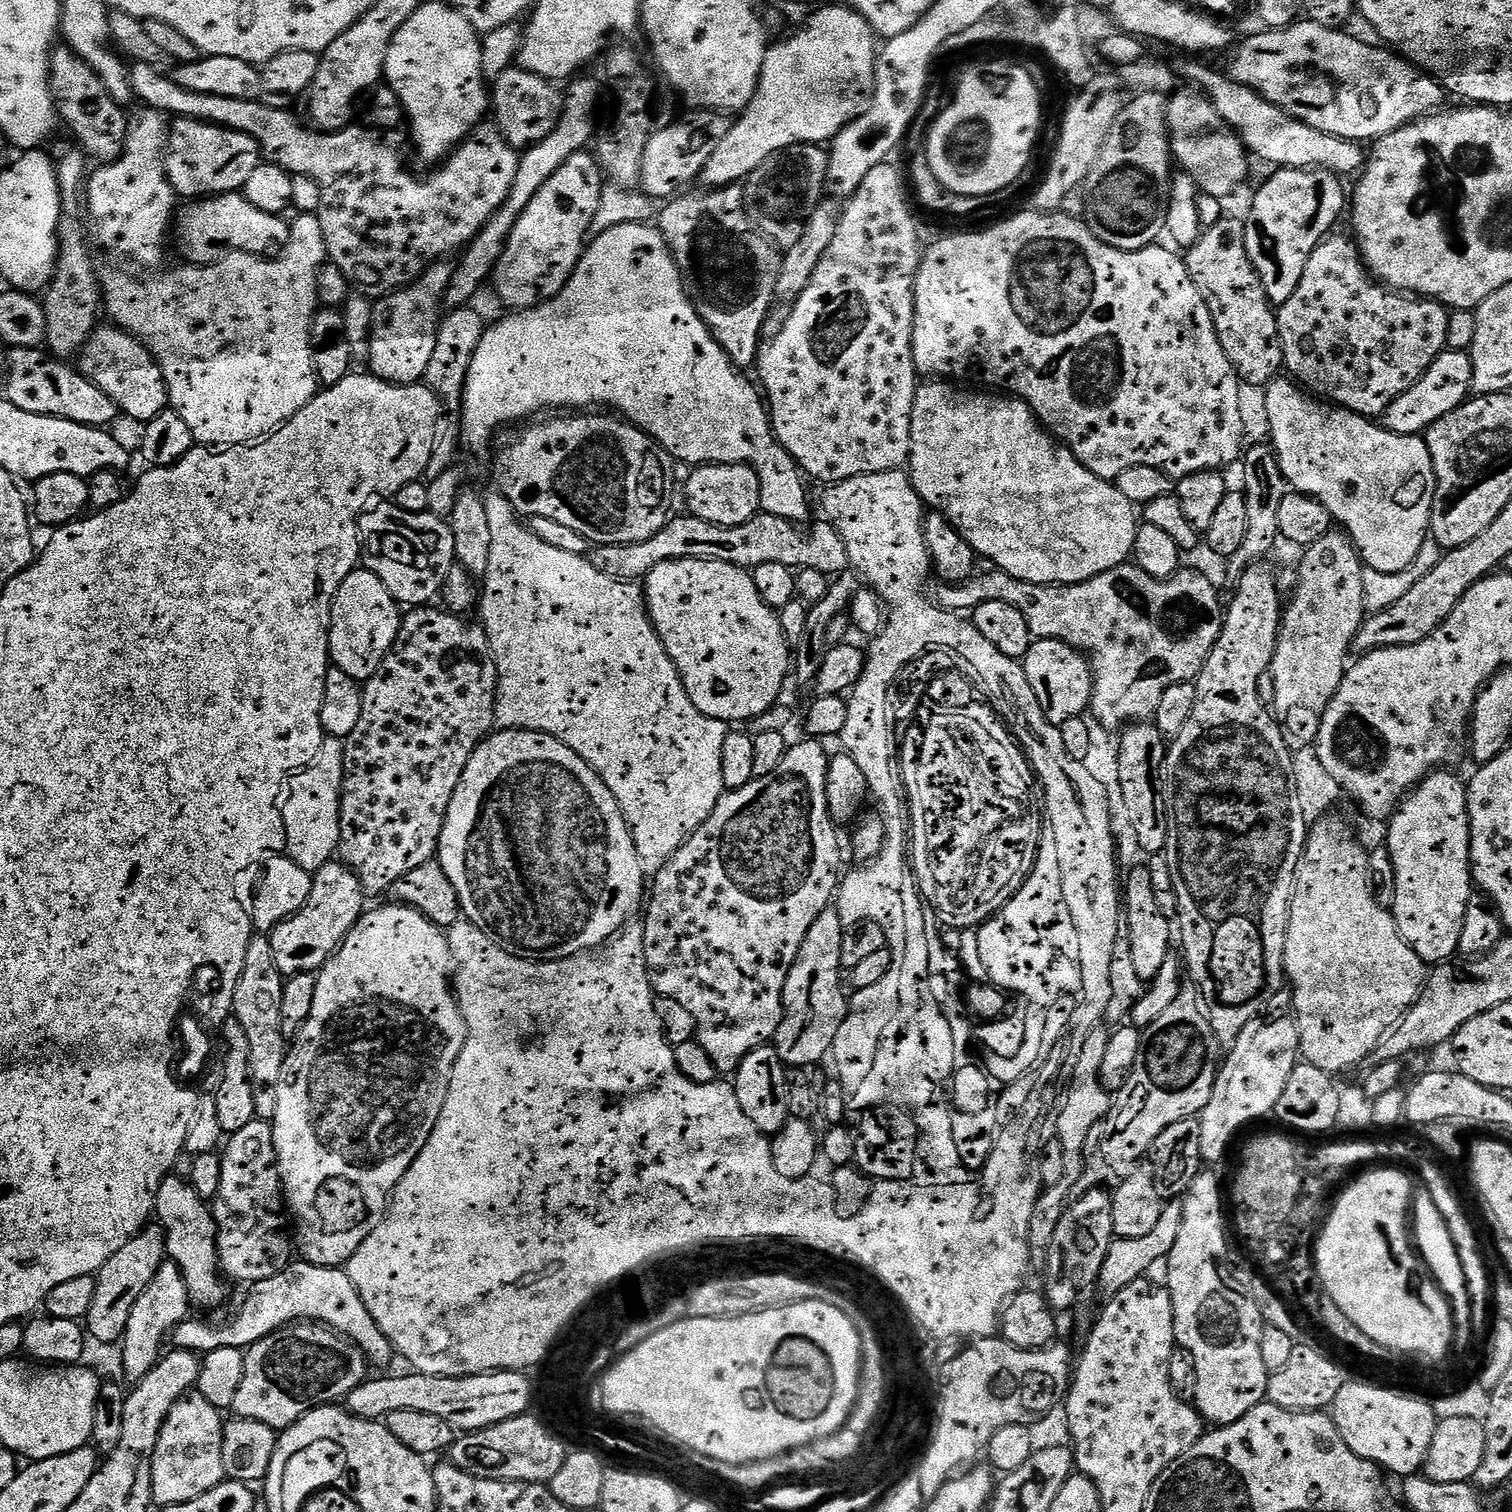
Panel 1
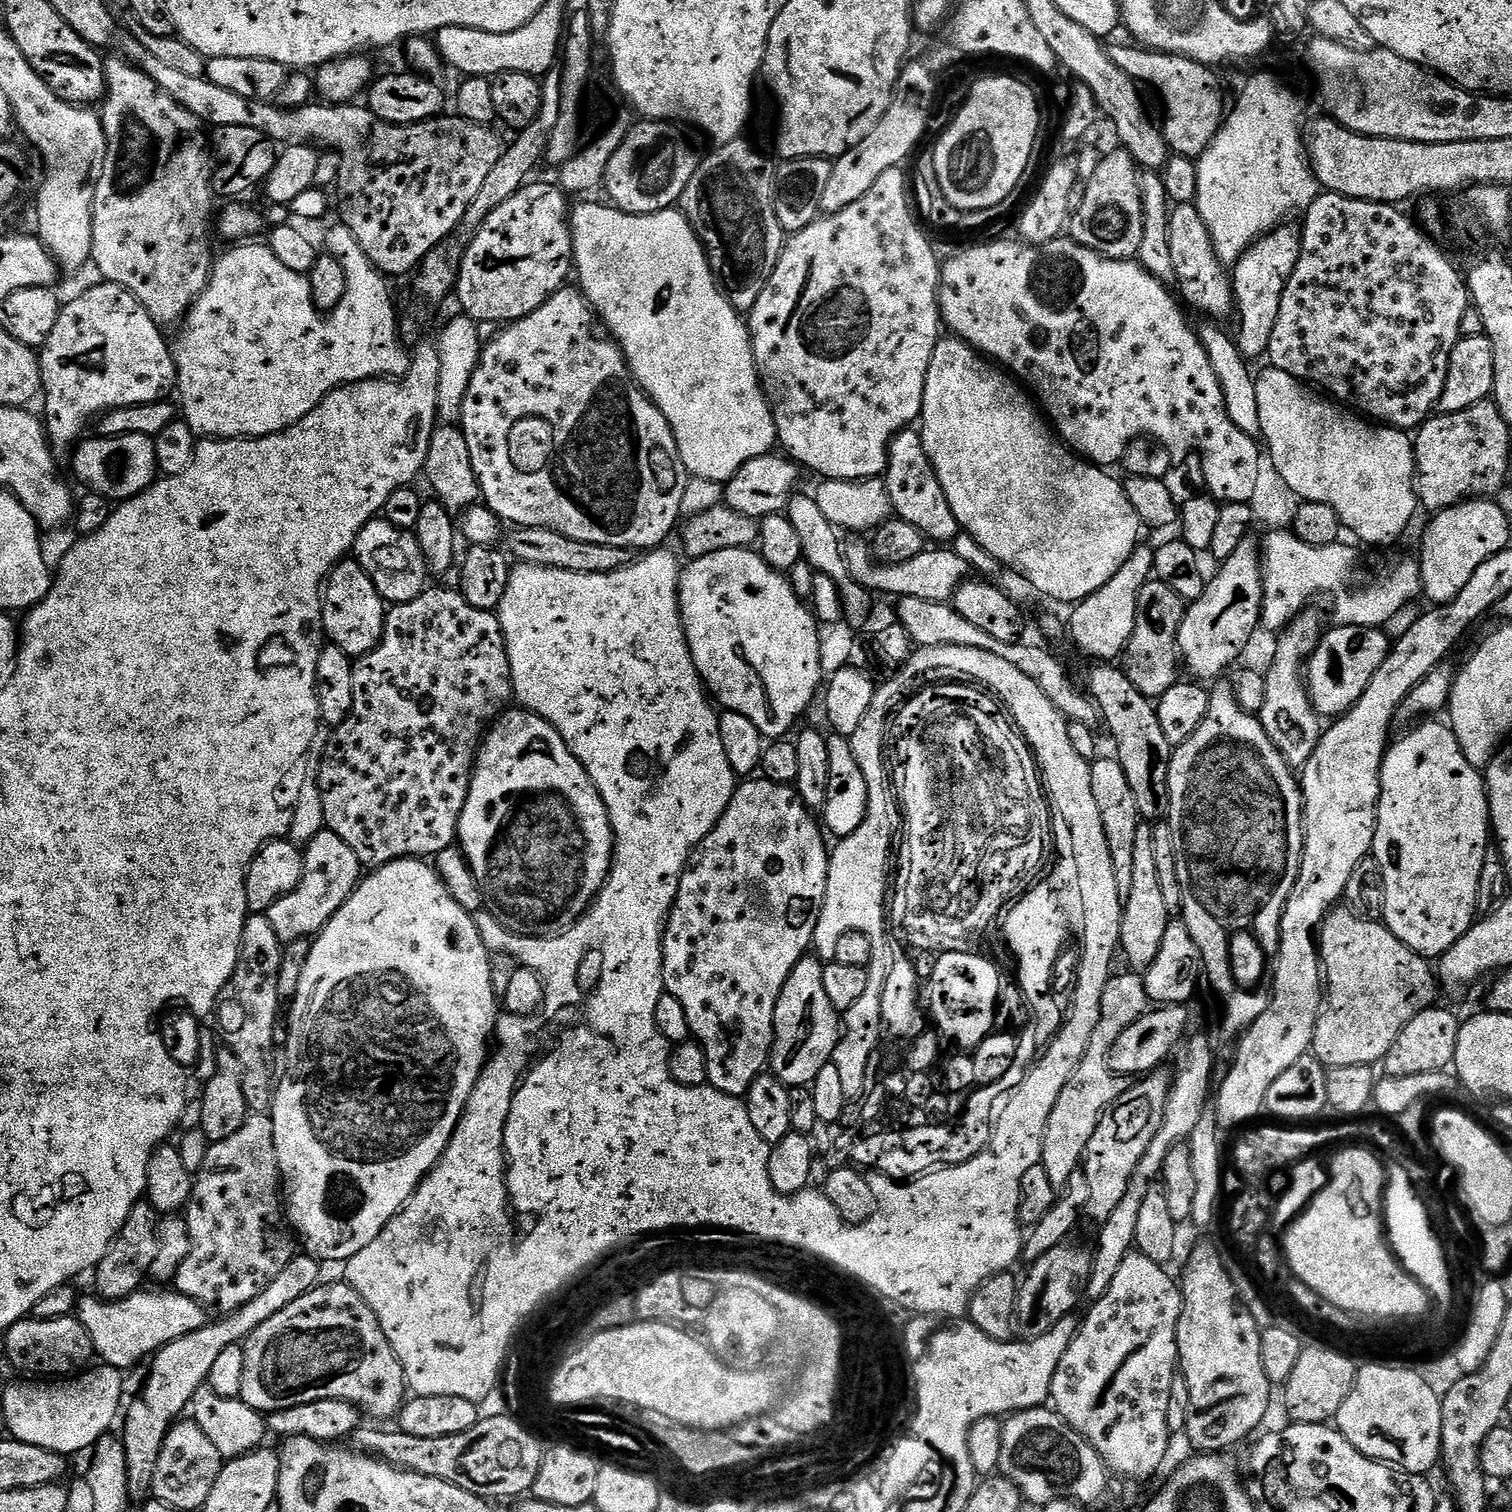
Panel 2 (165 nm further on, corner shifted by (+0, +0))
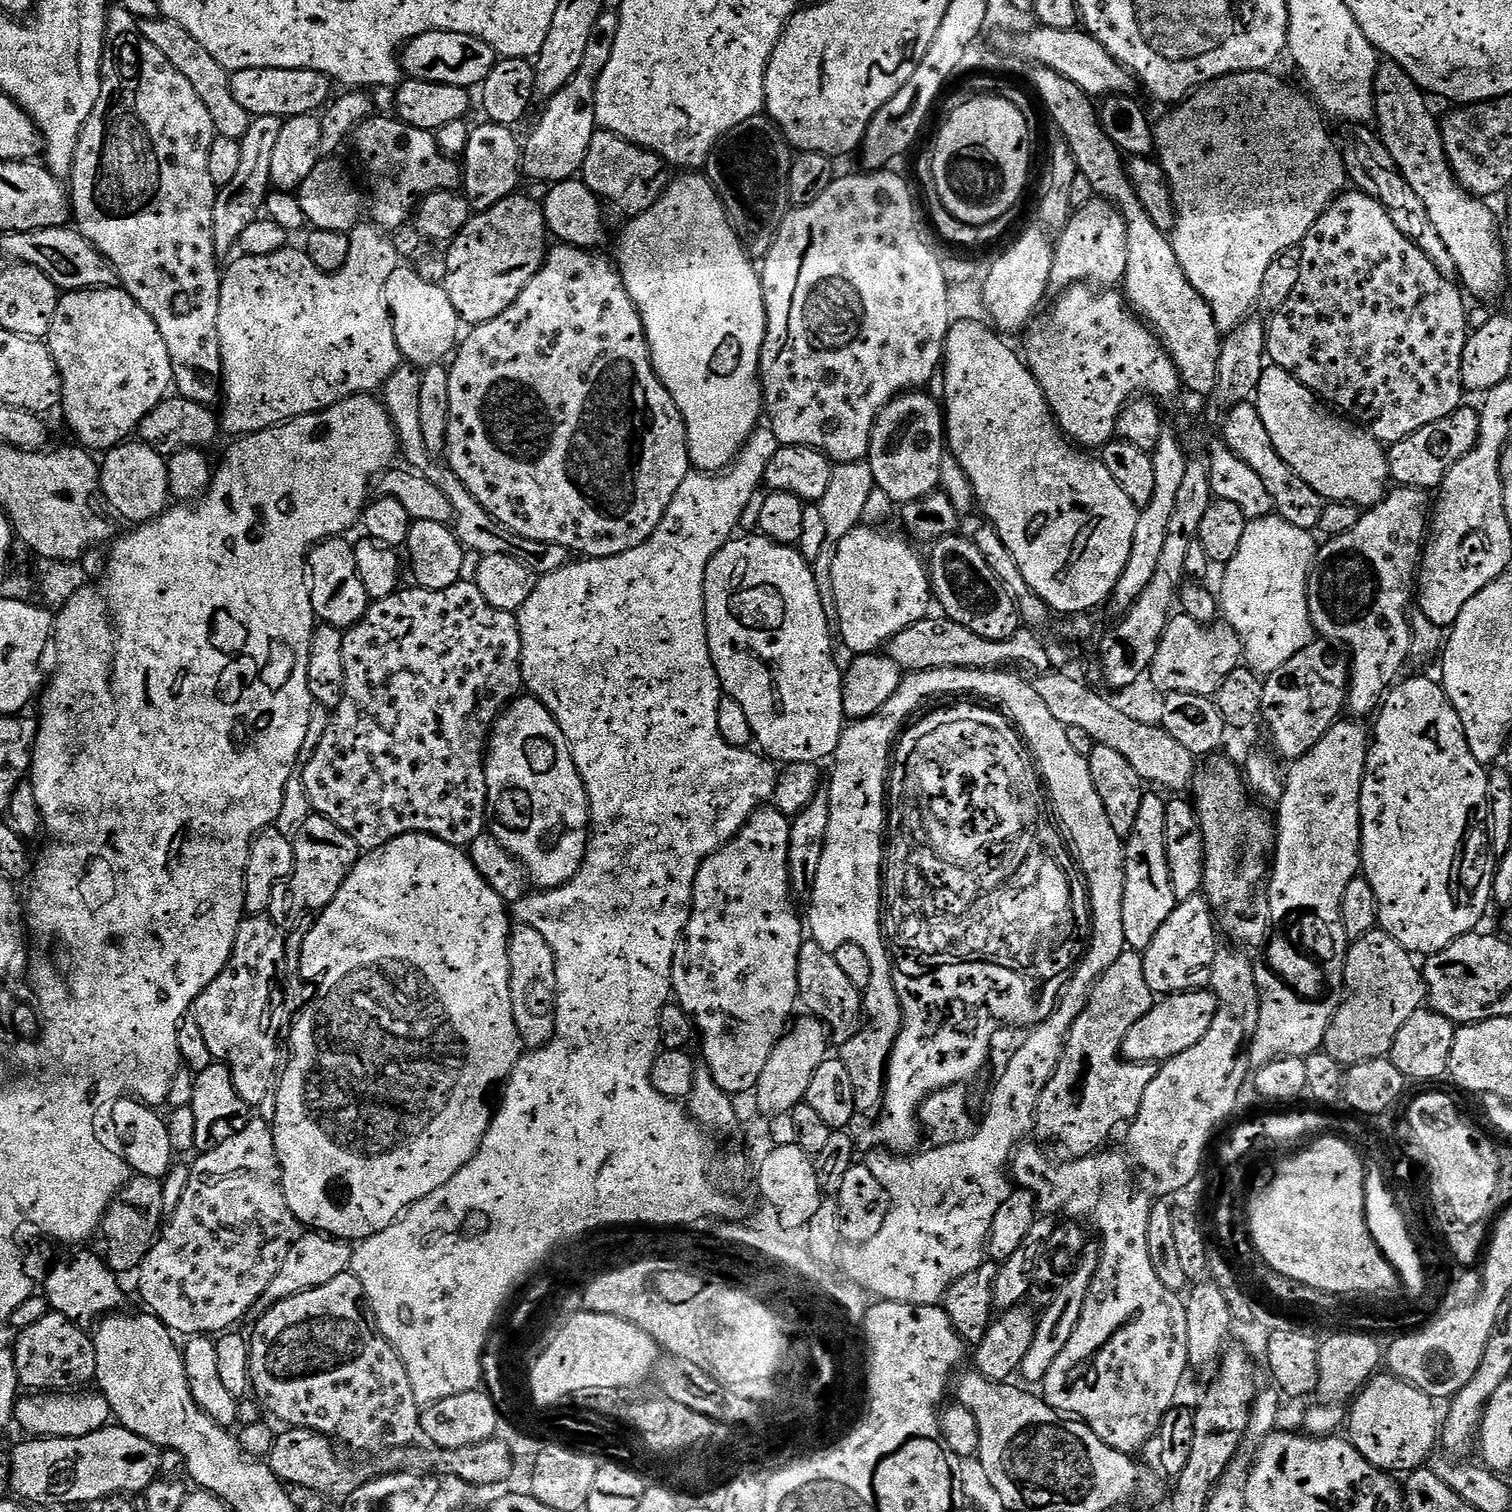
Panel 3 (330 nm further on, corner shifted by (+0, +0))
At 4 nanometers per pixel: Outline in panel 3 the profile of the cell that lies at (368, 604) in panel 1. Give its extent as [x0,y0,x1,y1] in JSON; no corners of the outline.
[306,538,370,630]

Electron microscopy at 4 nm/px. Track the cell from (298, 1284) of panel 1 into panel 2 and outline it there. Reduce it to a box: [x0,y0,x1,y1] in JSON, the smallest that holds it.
[78,1290,210,1370]

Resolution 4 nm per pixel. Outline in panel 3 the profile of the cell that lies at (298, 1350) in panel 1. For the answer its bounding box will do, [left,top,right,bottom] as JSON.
[250,1271,422,1454]

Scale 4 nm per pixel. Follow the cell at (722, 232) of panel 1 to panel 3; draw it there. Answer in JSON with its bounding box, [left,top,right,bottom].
[706,114,794,258]

